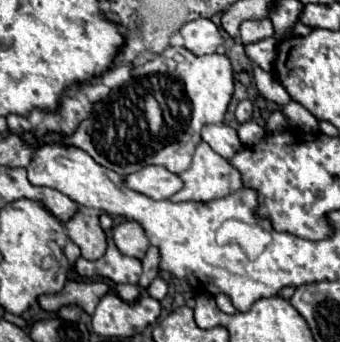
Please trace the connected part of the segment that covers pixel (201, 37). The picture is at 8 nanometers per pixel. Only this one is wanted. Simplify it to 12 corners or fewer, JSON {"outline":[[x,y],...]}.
{"outline":[[210,19],[180,29],[184,47],[196,57],[216,53],[222,35]]}

